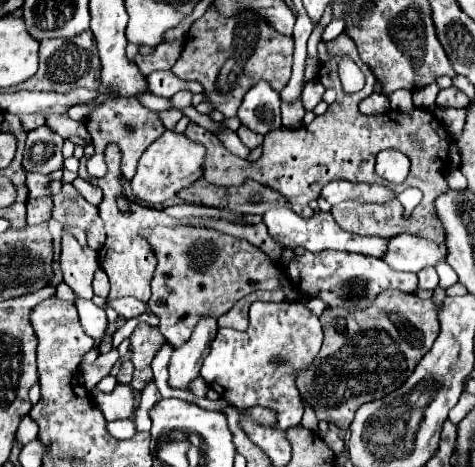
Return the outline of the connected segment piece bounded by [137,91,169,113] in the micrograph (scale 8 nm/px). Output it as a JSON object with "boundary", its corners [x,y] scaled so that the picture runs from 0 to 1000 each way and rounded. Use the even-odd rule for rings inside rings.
{"boundary":[[[314,195],[293,199],[288,212],[293,212],[293,221],[297,221],[301,229],[309,229],[309,233],[318,233],[318,238],[331,238],[331,242],[356,229],[356,216],[352,216],[352,212],[339,212],[339,208],[331,208],[331,203],[314,199]]]}

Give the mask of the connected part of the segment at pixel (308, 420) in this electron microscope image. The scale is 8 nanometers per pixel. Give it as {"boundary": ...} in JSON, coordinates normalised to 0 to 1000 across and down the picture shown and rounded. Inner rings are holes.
{"boundary":[[[636,857],[636,865],[640,872],[640,889],[634,899],[636,912],[655,921],[661,927],[667,927],[672,923],[672,916],[669,916],[669,899],[661,876],[642,857]]]}

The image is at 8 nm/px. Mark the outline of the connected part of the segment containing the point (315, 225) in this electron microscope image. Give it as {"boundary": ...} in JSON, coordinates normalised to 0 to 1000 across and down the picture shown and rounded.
{"boundary":[[[583,443],[583,448],[566,448],[554,460],[554,478],[566,490],[566,503],[596,529],[638,529],[646,537],[680,537],[680,533],[709,533],[709,537],[743,537],[743,542],[764,542],[764,546],[785,546],[785,550],[802,550],[815,533],[815,512],[802,507],[760,507],[747,499],[731,499],[722,495],[697,456],[663,456],[651,469],[629,465],[625,456],[617,456],[604,443]]]}

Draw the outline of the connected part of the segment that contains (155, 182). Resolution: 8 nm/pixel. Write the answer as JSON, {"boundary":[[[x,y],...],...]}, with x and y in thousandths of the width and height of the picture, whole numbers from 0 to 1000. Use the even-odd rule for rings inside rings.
{"boundary":[[[347,281],[331,302],[322,302],[293,340],[288,370],[276,388],[280,418],[288,430],[309,439],[335,439],[352,426],[364,426],[381,405],[406,396],[406,388],[427,379],[427,349],[432,349],[432,315],[415,302],[389,293],[389,285]]]}

